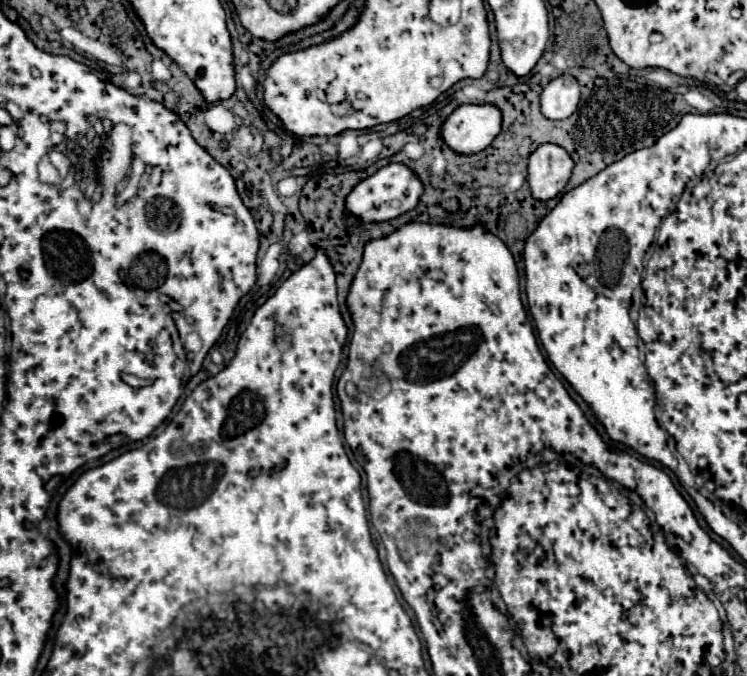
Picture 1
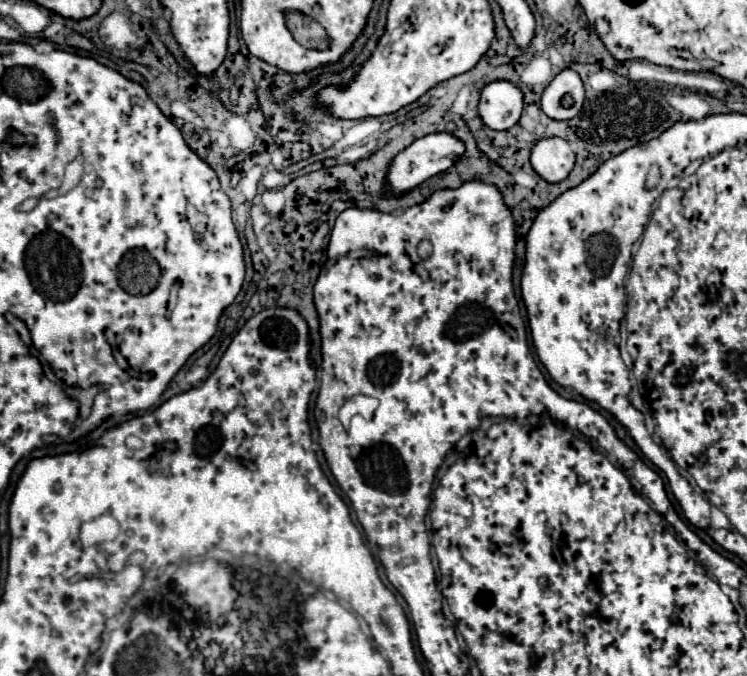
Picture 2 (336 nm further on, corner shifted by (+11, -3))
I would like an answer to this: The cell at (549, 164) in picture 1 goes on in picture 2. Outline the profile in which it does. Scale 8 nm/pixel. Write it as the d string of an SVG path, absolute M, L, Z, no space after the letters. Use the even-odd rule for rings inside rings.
M541 138L533 146L531 166L547 182L561 182L575 166L575 152L563 138Z

